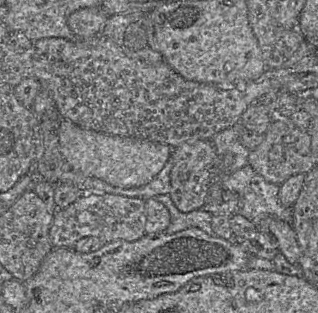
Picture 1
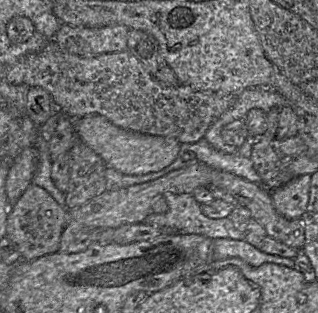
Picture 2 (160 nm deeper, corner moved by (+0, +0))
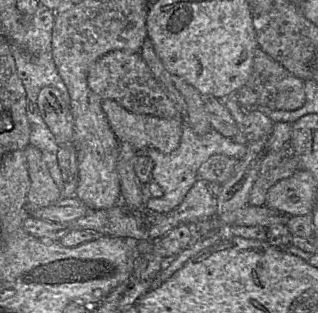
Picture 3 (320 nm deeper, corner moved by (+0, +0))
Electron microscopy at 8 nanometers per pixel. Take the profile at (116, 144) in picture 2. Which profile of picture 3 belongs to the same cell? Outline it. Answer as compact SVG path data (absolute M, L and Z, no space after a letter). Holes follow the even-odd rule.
M110 99L103 100L102 108L120 145L128 143L137 153L156 149L163 154L179 147L182 120L136 114Z

